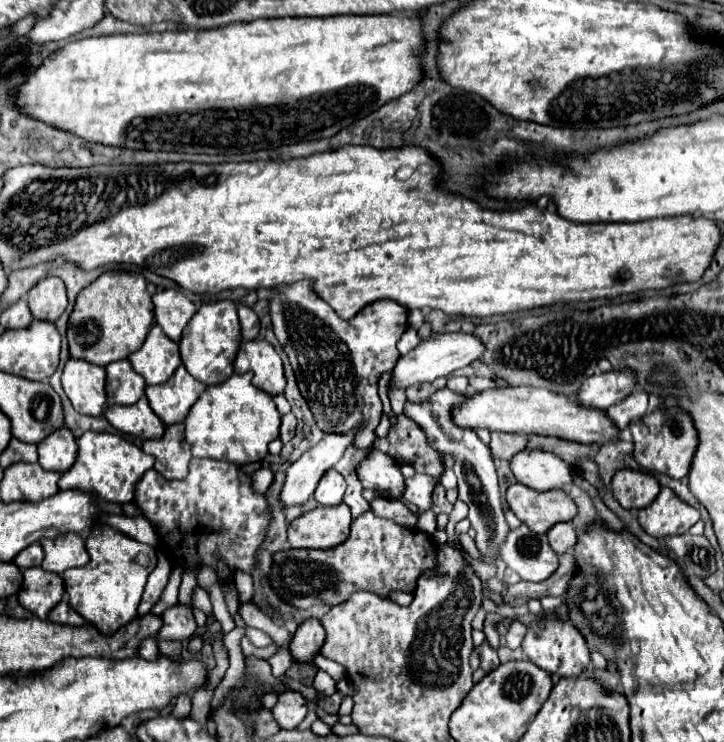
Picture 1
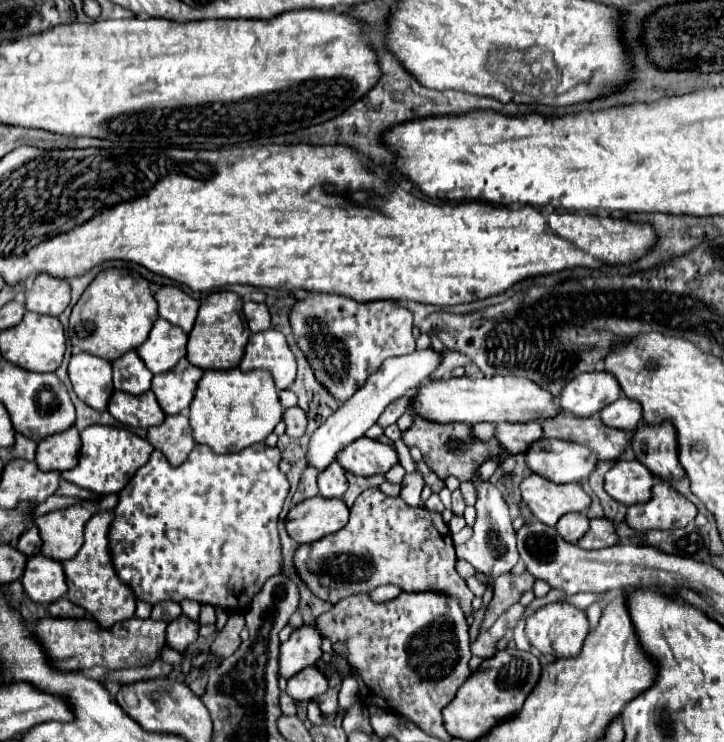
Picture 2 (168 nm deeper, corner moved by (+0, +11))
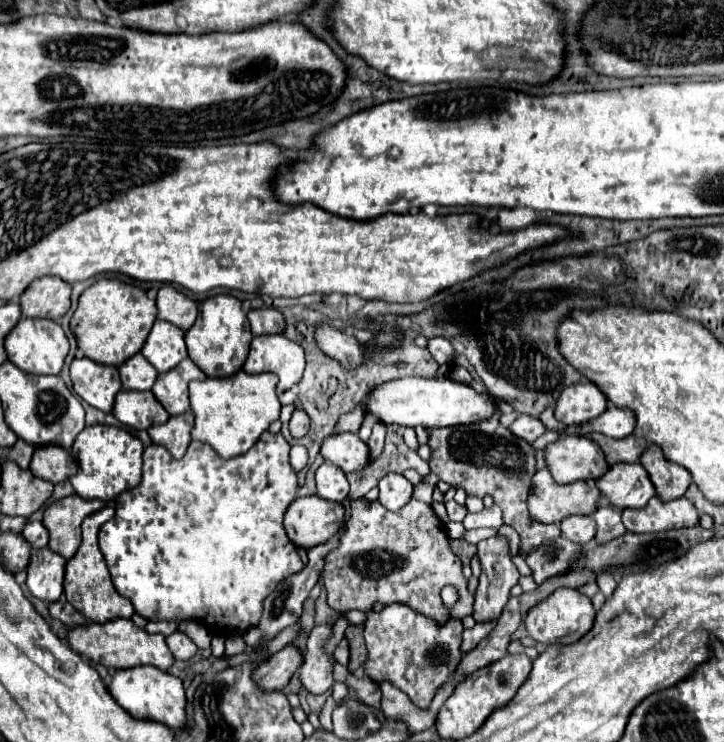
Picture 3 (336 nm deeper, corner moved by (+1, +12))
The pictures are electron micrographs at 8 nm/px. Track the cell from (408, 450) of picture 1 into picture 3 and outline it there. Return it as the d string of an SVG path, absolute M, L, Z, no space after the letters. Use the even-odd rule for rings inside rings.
M494 414L478 424L428 430L428 446L432 450L428 464L440 480L452 486L462 486L466 494L478 498L490 494L504 512L504 524L510 524L520 534L522 552L530 552L544 540L560 536L560 528L558 524L542 524L530 518L526 498L530 494L530 478L536 472L534 450L528 442L512 436L508 428L502 428L498 418L500 414Z

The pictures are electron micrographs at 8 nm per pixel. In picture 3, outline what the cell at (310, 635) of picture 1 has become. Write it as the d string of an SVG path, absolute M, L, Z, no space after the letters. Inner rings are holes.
M288 644L276 654L272 654L264 662L264 666L258 666L258 670L254 672L254 680L264 690L282 690L302 666L302 660L304 652L298 646Z

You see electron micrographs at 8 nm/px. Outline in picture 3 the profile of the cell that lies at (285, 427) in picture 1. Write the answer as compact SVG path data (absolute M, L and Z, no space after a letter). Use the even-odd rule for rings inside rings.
M294 410L294 414L292 414L292 418L290 418L290 434L294 436L294 438L302 438L302 436L306 436L306 432L308 432L308 428L310 428L310 418L306 416L306 412L304 410Z

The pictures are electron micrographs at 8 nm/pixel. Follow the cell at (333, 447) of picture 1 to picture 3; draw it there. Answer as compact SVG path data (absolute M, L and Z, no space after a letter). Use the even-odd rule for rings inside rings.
M356 404L350 412L346 412L346 414L342 414L342 416L338 418L338 424L334 426L334 434L344 434L344 432L356 434L356 432L360 430L366 414L368 414L366 406L364 406L364 404Z

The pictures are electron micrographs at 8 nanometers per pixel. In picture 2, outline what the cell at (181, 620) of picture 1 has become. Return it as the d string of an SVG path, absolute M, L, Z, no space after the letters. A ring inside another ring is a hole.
M181 615L179 619L175 619L167 625L167 645L171 649L183 653L199 637L197 629L199 629L199 623Z

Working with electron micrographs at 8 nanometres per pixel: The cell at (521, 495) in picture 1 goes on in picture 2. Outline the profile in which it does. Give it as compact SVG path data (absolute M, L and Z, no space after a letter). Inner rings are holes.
M529 475L519 485L523 503L531 509L537 521L555 525L565 513L585 513L591 505L591 497L581 489L579 483L557 485L541 475Z

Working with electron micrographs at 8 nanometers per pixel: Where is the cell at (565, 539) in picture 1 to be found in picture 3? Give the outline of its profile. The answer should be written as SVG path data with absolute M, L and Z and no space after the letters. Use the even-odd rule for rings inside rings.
M566 516L560 522L560 530L568 540L574 540L580 546L586 546L590 540L594 540L596 524L592 516Z

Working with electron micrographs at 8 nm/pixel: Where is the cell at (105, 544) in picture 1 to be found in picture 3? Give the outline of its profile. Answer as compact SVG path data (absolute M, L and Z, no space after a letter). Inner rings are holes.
M108 504L102 510L90 514L82 522L82 544L80 544L76 556L68 560L68 564L66 564L66 576L64 576L64 596L66 596L66 600L78 612L82 612L86 618L90 618L90 620L94 620L98 624L110 622L114 618L130 618L134 614L134 606L130 604L130 600L122 598L116 592L116 588L114 588L114 584L110 580L110 572L106 568L104 556L102 556L102 552L98 548L100 526L104 522L108 522L112 516L114 516L114 506Z

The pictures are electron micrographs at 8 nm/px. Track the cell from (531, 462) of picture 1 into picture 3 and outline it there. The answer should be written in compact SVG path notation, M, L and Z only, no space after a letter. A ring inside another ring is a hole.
M562 436L544 448L544 460L558 484L572 484L578 480L596 480L606 470L604 452L596 442L584 436Z

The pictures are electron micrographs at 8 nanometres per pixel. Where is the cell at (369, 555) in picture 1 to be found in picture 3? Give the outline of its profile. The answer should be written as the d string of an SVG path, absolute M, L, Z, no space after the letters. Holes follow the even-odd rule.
M354 500L342 544L326 556L320 576L328 592L328 606L336 612L348 612L370 610L374 602L402 602L438 622L470 616L474 596L466 588L468 580L462 576L462 564L448 542L444 522L436 516L434 508L424 502L410 500L398 512L390 512L378 500ZM448 584L460 592L460 600L452 608L446 608L440 600L440 590Z

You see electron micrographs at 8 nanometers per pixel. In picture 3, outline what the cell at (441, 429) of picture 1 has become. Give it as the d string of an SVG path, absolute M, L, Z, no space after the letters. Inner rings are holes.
M492 536L488 540L482 540L476 544L478 552L476 556L480 558L480 566L482 566L482 574L480 574L480 584L476 590L476 602L474 602L474 620L476 622L484 622L484 620L494 620L500 616L506 600L510 598L510 590L512 586L518 584L518 570L512 562L510 556L510 546L508 546L508 538L504 536Z

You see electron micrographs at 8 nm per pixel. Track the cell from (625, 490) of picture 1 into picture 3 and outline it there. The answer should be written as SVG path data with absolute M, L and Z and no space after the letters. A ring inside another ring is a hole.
M640 462L610 466L608 472L596 480L596 486L604 496L608 496L612 506L620 510L644 508L656 494L654 484Z

